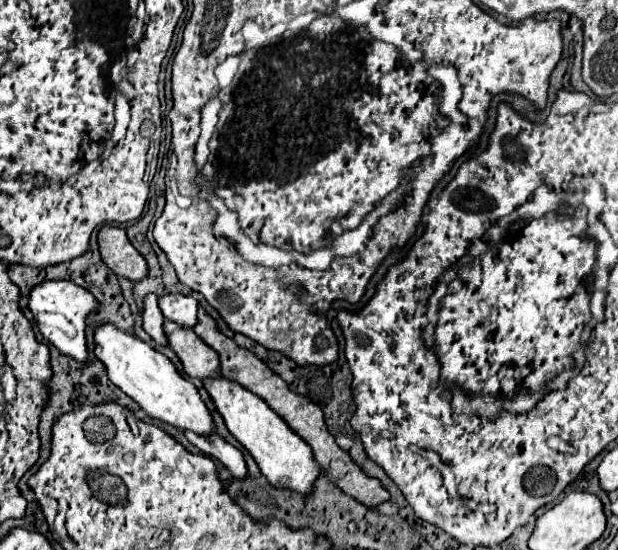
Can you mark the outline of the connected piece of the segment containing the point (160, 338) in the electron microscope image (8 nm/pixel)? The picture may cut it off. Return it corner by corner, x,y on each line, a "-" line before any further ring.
149,293
145,297
145,309
143,309
143,327
145,331
151,335
151,339
159,345
167,345
167,335
165,335
165,329
163,329
163,313
157,305
157,295

